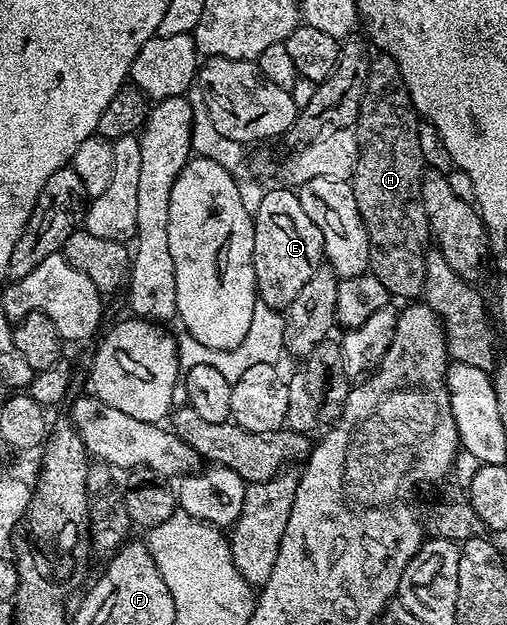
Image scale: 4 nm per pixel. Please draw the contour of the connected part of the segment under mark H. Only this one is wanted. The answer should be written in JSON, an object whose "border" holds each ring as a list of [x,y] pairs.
{"border":[[[373,55],[362,106],[354,125],[360,153],[350,183],[368,235],[368,272],[386,286],[392,298],[401,296],[404,302],[423,293],[424,254],[430,248],[426,206],[422,206],[422,178],[426,165],[419,146],[421,121],[398,62],[394,62],[392,56]]]}

